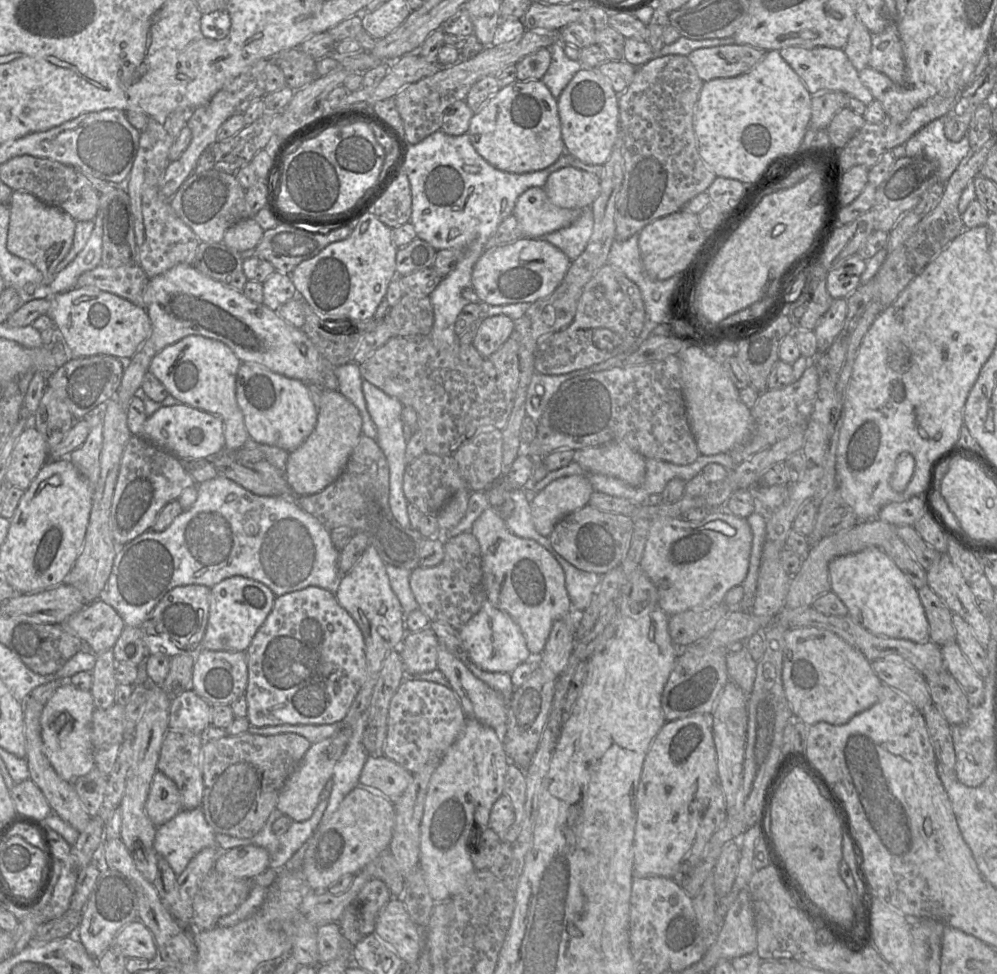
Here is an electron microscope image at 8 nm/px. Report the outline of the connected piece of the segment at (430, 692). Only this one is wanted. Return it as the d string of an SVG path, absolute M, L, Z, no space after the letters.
M406 677L390 701L382 755L414 774L429 758L443 757L462 733L466 718L459 698L450 686Z

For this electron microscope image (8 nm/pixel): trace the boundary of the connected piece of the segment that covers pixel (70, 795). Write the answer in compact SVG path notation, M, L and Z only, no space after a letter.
M31 696L27 697L23 702L25 737L26 737L26 761L30 772L30 779L41 789L46 797L52 811L58 814L64 821L69 823L78 832L83 831L89 823L91 816L85 809L80 797L70 783L62 779L50 764L44 753L43 742L41 737L40 716L44 705L39 703Z

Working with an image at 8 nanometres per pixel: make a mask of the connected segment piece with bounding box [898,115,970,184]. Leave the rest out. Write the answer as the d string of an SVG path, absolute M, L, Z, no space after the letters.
M944 115L932 120L930 123L920 129L916 134L908 139L901 150L898 150L898 155L906 155L908 157L923 157L933 162L937 171L937 183L945 184L961 160L968 154L970 144L968 141L967 132L963 138L957 142L947 139L944 134L943 120Z

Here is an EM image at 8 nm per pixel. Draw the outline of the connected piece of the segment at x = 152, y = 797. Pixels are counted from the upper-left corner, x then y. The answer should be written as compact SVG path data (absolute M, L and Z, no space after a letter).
M156 771L145 803L145 812L152 823L159 827L181 810L182 800L177 785L163 772Z

